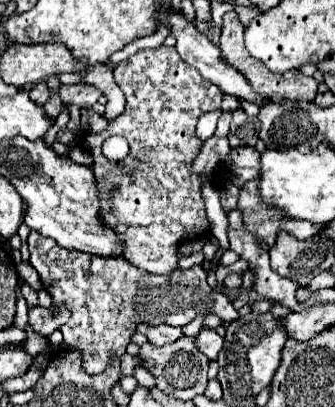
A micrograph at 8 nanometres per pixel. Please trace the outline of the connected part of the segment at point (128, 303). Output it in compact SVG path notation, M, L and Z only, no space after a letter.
M35 230L29 234L29 252L31 266L39 272L43 288L53 298L53 306L65 304L71 312L69 322L61 326L63 344L81 354L83 370L87 374L101 374L107 370L111 356L121 358L139 322L151 326L163 322L169 326L185 326L197 314L207 316L211 312L225 324L239 318L225 294L207 286L207 272L203 266L175 270L171 276L155 276L131 266L123 256L103 258L65 250Z

